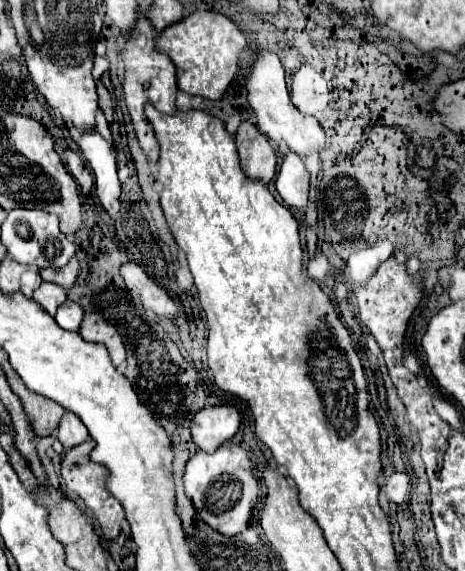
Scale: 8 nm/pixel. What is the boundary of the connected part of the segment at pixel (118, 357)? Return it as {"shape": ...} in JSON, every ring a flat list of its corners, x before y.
{"shape":[[98,314,84,316,82,326,80,326,80,336,86,342,104,344,108,348,108,354,110,354,110,360,114,366,120,366,126,360,126,350,124,350,120,334,116,332,116,328,112,324,104,322]]}

